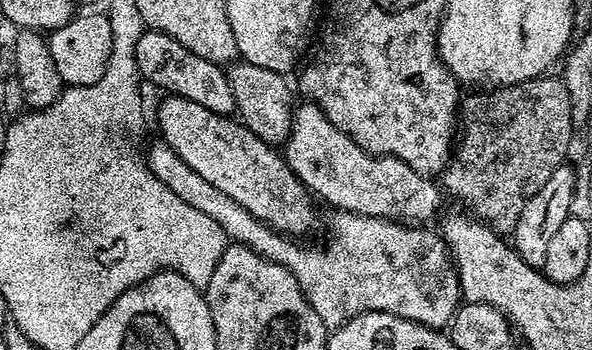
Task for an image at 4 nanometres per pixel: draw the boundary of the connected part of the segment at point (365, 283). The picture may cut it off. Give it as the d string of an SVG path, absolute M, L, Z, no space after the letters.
M155 141L150 147L150 152L145 152L146 164L150 166L150 171L184 205L192 205L200 213L208 213L220 229L224 229L227 240L235 243L243 243L245 247L251 247L256 254L262 255L265 259L276 261L284 265L296 277L298 287L304 293L304 297L316 309L316 317L324 321L328 329L343 327L349 319L354 319L357 315L363 315L369 311L379 311L380 313L392 313L396 317L404 317L408 321L416 321L425 327L442 329L453 319L458 312L462 290L458 284L458 271L454 267L454 261L450 258L450 248L447 247L445 239L437 230L429 231L426 225L407 225L397 219L377 219L371 215L357 215L351 211L338 211L330 219L330 240L323 247L305 247L305 242L295 241L291 236L282 234L281 231L274 230L267 223L261 223L244 205L236 205L228 193L220 193L216 185L208 185L204 177L195 171L185 161L180 161L176 157L174 150L168 144Z

